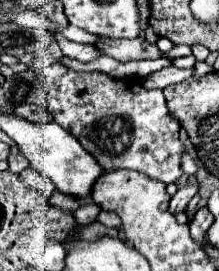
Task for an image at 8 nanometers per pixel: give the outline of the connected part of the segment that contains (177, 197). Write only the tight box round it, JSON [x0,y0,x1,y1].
[169,185,197,215]

